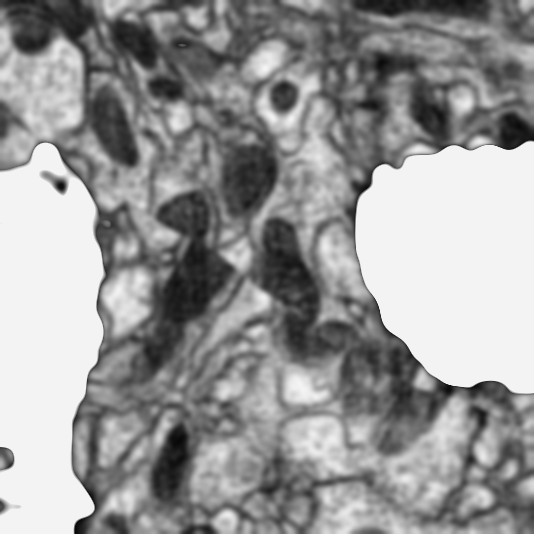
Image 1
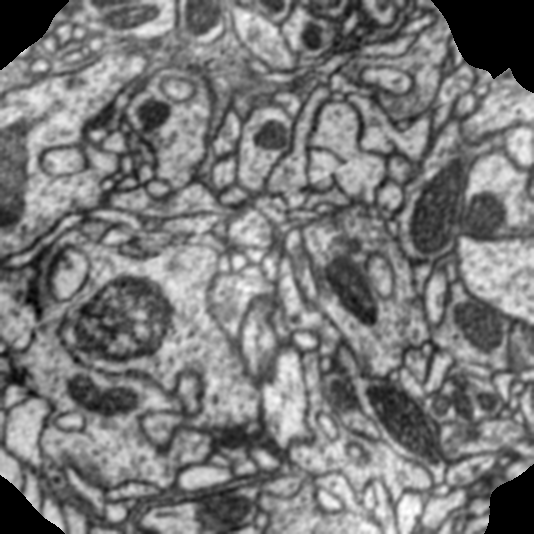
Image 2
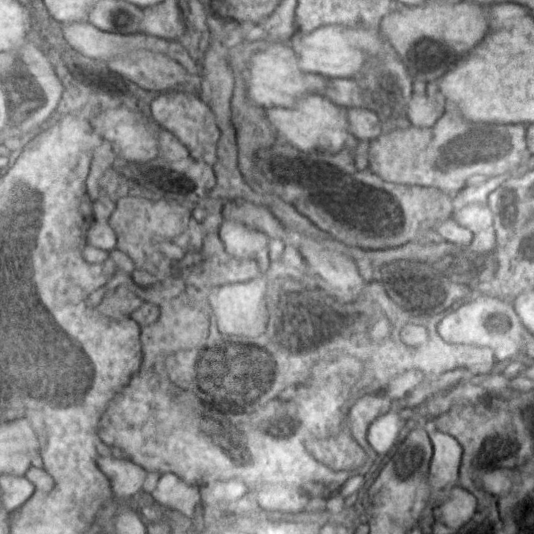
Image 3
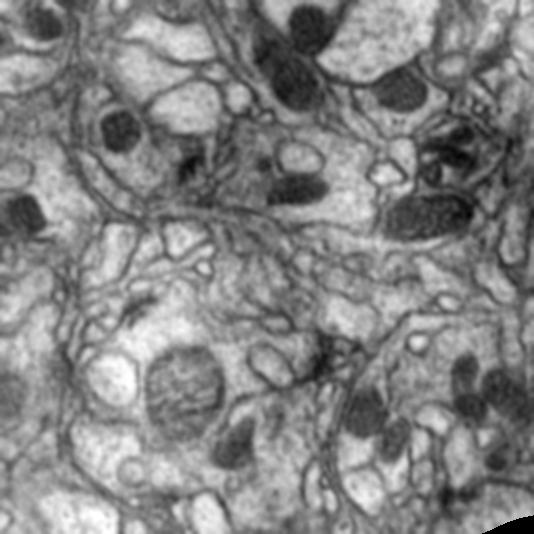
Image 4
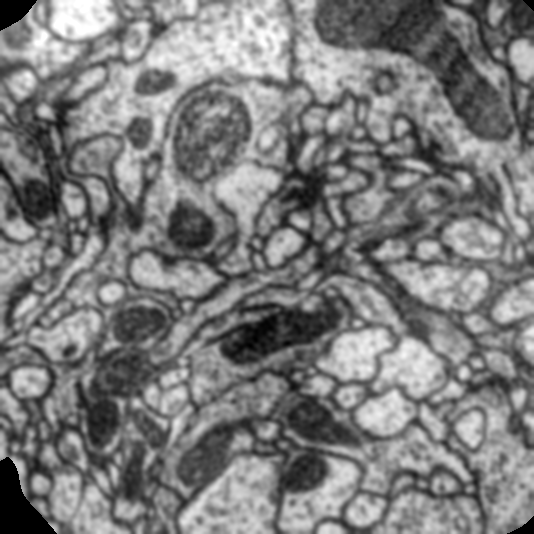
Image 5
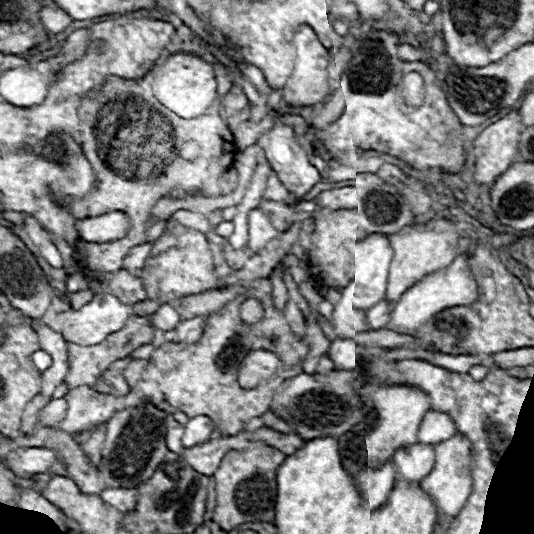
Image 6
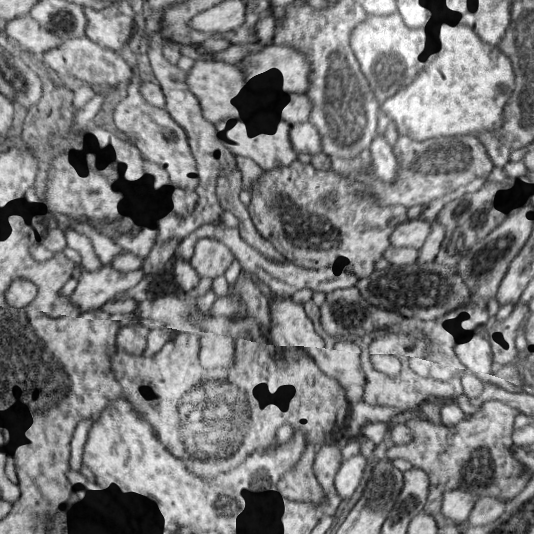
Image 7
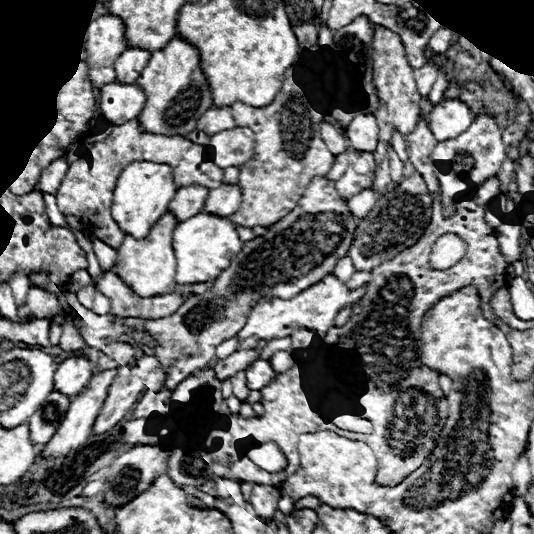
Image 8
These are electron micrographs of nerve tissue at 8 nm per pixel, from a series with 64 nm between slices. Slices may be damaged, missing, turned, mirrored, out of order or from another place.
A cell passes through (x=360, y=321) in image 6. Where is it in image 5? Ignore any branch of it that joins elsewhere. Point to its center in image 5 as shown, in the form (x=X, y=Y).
(x=321, y=385)

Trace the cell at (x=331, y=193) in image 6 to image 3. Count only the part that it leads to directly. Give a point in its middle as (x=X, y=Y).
(x=133, y=140)

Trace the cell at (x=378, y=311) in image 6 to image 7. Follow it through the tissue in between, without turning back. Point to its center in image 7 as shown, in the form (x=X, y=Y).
(x=293, y=109)

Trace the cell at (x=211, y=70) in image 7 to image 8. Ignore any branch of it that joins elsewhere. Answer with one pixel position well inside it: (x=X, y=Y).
(x=148, y=267)

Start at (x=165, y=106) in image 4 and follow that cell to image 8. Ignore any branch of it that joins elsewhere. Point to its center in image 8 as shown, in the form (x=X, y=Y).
(x=203, y=246)

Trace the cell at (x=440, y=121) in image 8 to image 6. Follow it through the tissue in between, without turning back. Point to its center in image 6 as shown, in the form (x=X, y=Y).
(x=25, y=461)

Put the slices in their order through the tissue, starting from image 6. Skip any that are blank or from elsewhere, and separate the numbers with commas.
6, 4, 2, 7, 5, 3, 1, 8

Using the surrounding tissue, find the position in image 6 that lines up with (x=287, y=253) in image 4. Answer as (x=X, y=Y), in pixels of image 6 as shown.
(x=189, y=306)

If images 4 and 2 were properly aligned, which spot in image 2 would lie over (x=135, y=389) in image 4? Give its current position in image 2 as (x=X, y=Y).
(x=65, y=298)

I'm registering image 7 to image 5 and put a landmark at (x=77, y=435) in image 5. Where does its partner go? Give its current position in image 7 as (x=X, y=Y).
(x=512, y=274)

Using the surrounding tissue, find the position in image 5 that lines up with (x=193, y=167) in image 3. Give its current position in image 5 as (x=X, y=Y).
(x=409, y=253)

